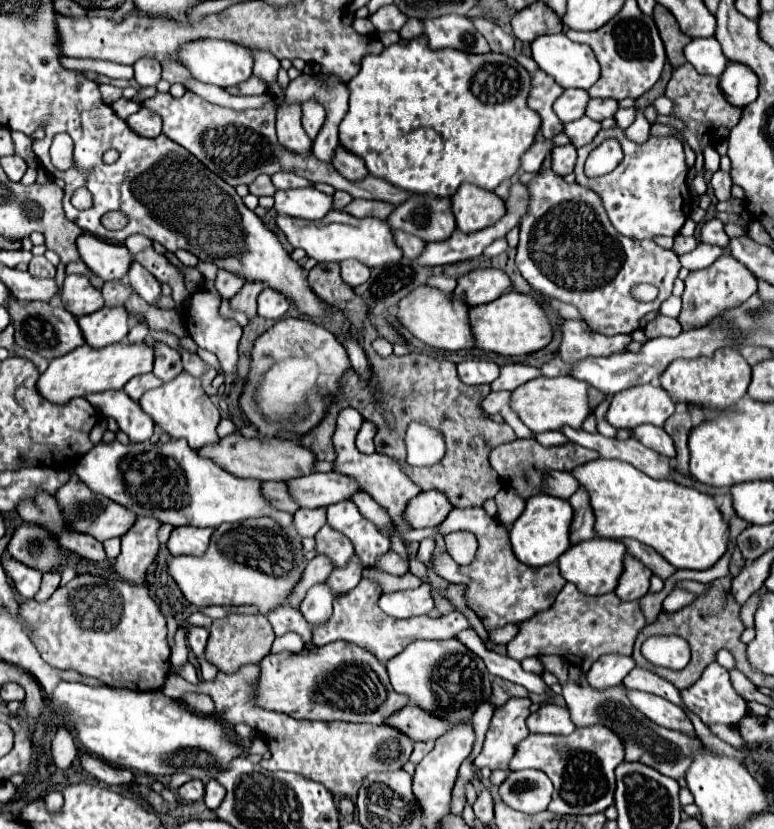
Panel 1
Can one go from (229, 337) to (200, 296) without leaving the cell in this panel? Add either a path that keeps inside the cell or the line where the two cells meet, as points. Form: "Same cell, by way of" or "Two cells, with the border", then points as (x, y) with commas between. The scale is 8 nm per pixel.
Same cell, by way of (207, 318)

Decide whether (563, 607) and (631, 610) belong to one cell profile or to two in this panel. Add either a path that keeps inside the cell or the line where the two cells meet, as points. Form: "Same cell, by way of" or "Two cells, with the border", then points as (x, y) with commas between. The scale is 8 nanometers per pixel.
Same cell, by way of (566, 605)

